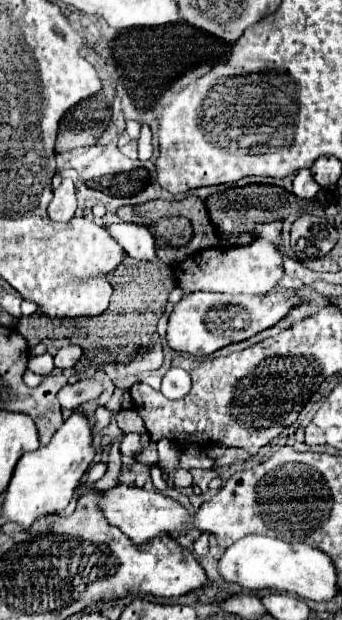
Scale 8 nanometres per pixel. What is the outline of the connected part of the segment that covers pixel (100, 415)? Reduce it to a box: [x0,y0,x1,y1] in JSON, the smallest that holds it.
[92,406,112,435]

